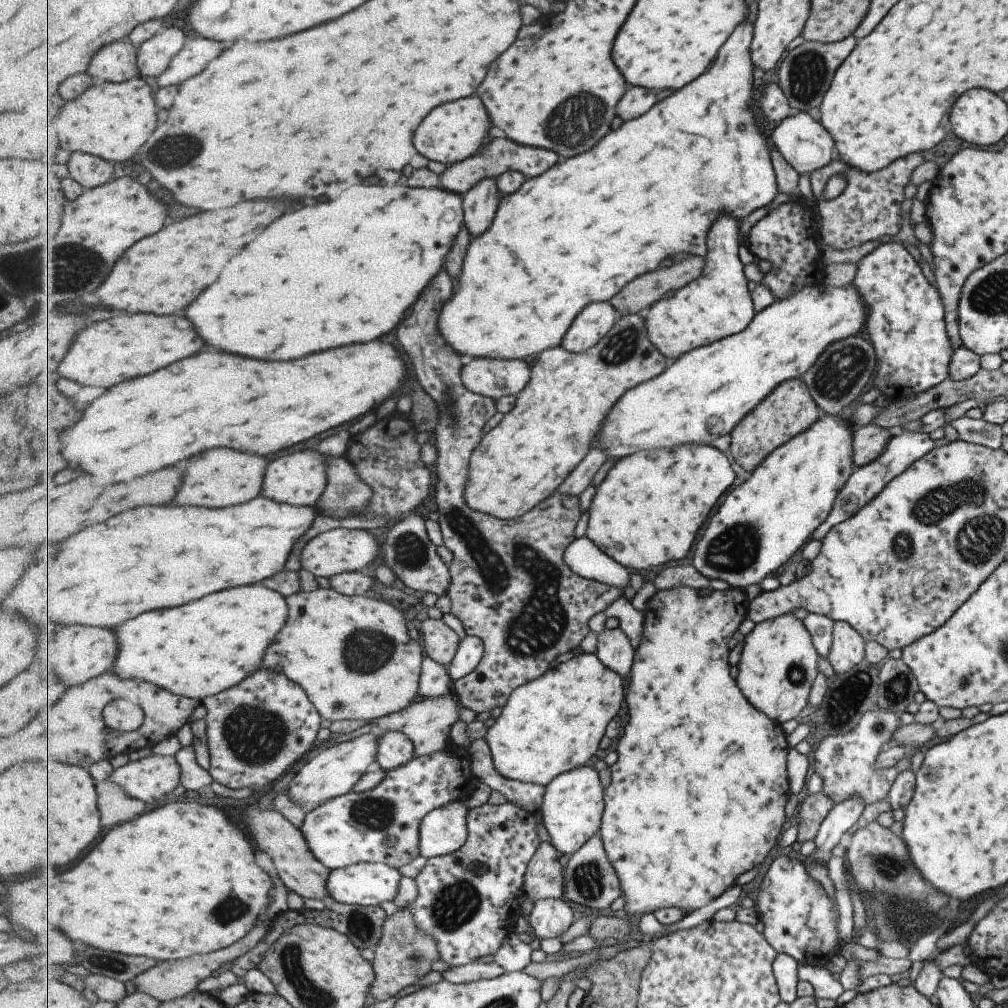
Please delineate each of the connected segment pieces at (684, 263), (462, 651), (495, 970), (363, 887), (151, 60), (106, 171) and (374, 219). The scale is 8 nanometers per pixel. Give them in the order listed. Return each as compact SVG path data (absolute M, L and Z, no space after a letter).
M689 255L669 268L661 267L633 280L609 302L620 316L637 315L641 310L653 307L665 294L676 292L699 279L705 266L705 259Z
M467 635L461 642L460 648L447 666L453 680L464 678L475 671L485 653L483 640L474 635Z
M496 961L485 964L485 962L473 962L461 967L450 966L442 977L452 984L468 984L484 979L500 978L506 974L505 968Z
M358 863L343 869L333 869L328 879L329 900L345 905L379 906L393 901L399 890L401 872L384 863Z
M164 27L154 38L138 48L138 67L140 75L155 80L164 74L173 58L181 53L187 36L181 28Z
M69 153L63 157L67 181L73 190L93 189L113 181L115 168L107 159L90 153Z
M361 184L345 190L337 200L333 202L319 202L317 206L303 206L301 210L283 214L277 222L273 222L259 238L255 238L243 254L237 254L229 262L229 272L221 274L221 278L211 284L189 308L187 318L191 318L193 326L201 334L201 338L207 342L207 346L239 354L245 358L255 360L299 360L307 354L331 350L339 346L359 344L359 342L373 342L377 338L383 338L385 334L393 332L399 322L405 316L405 310L411 308L421 292L427 288L427 284L437 276L437 272L443 268L447 254L452 252L452 247L464 226L464 200L463 196L442 190L441 186L435 189L412 188L409 186L373 186L373 184Z

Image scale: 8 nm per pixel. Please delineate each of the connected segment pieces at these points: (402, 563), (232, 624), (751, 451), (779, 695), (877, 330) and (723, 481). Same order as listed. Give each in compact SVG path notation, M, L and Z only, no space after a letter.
M412 513L394 524L387 532L385 542L381 545L384 564L392 571L407 587L411 589L434 593L441 598L448 595L452 587L451 567L445 564L437 552L437 546L429 540L425 520Z
M261 583L223 590L187 606L147 612L115 630L118 656L112 671L118 678L149 682L175 695L202 702L208 696L234 688L260 669L268 647L285 627L289 614L287 598Z
M790 379L780 385L757 409L733 430L729 454L745 471L753 472L781 446L805 433L817 422L819 408L802 379Z
M787 614L756 625L746 636L737 667L741 691L758 710L764 711L774 722L783 724L798 721L805 711L807 694L815 678L817 654L803 620Z
M900 242L882 243L856 262L852 286L857 295L860 295L864 310L867 312L864 327L876 357L877 370L873 372L870 388L876 388L891 402L903 401L933 389L933 386L948 379L948 365L954 350L945 329L945 314L940 296L927 282L920 266Z
M681 446L681 450L651 450L623 458L598 486L589 508L587 537L626 568L647 570L689 556L699 530L721 496L735 484L737 474L725 453L713 446Z

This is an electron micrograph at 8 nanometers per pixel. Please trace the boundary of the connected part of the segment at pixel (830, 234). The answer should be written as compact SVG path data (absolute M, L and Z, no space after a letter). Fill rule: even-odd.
M912 153L897 161L891 162L882 170L873 173L860 172L859 170L850 168L842 164L838 158L833 159L822 168L812 171L809 174L811 191L816 201L816 209L819 211L821 229L815 228L819 247L829 245L833 249L849 249L858 247L866 241L875 241L880 238L888 238L888 236L898 235L901 224L905 217L900 216L900 204L904 200L903 189L909 183L910 173L922 164L923 160L920 153ZM834 176L843 176L845 185L842 192L834 198L826 199L823 197L825 184Z

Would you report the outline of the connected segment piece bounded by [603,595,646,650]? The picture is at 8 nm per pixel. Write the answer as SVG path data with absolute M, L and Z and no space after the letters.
M622 595L603 613L607 614L607 617L616 618L619 622L619 627L627 634L634 649L639 649L645 633L645 612L637 610L637 608Z

